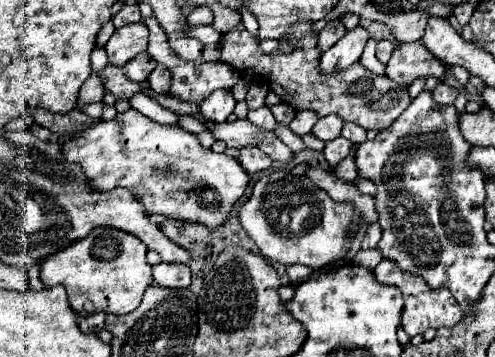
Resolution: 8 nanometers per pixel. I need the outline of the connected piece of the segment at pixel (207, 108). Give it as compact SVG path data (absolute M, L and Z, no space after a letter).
M215 90L211 96L207 96L207 100L201 102L201 114L213 122L225 122L235 104L237 100L229 90Z

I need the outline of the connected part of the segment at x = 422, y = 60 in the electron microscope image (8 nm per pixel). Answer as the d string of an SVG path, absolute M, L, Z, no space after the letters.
M421 42L401 44L395 48L387 64L387 76L405 86L411 86L411 82L417 78L429 76L443 80L445 64L441 60L435 60L435 56L431 56L431 52L427 52L427 48L423 48Z

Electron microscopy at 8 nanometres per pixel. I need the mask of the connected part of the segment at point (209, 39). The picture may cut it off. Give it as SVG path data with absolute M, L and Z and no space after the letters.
M189 26L187 28L187 34L191 34L193 38L201 41L203 45L218 44L221 37L218 32L213 30L213 26L199 26L199 28Z

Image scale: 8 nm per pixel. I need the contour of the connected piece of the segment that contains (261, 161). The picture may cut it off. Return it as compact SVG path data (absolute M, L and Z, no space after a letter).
M243 148L243 150L241 150L241 160L243 160L241 166L243 166L249 174L263 172L263 170L267 170L267 168L273 164L273 160L271 160L267 154L263 154L259 148Z

